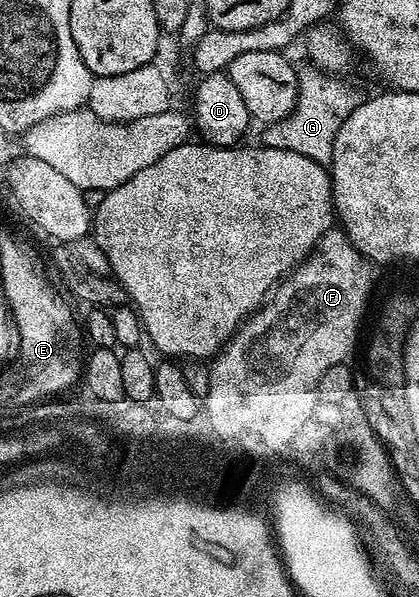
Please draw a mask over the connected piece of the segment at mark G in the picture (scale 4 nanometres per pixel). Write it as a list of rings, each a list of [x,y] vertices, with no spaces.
[[[315,66],[301,67],[297,74],[297,99],[292,110],[285,118],[263,129],[260,144],[269,149],[297,151],[319,164],[330,164],[337,131],[359,102],[358,95],[342,81],[342,78],[323,73]]]

